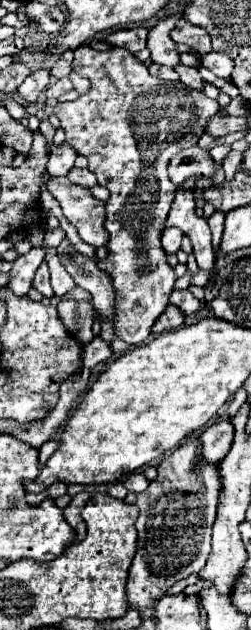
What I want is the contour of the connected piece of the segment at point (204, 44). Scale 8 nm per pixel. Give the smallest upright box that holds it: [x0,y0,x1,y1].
[170,19,212,55]

